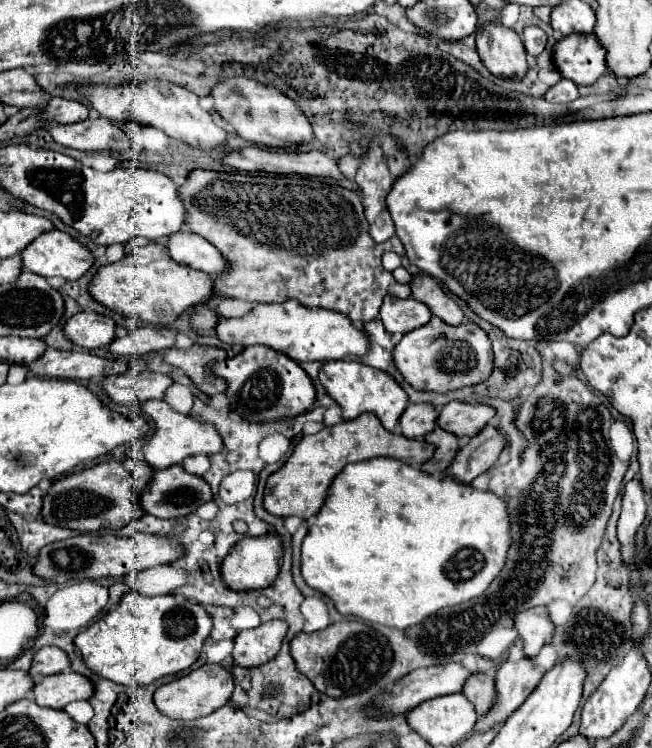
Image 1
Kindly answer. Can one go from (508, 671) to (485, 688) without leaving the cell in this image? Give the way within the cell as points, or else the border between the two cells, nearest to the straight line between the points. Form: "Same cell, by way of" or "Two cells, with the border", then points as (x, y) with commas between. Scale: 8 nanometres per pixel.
Two cells, with the border (479, 718), (485, 717), (487, 715), (487, 712), (489, 712), (491, 708), (495, 707), (498, 698), (495, 678)

